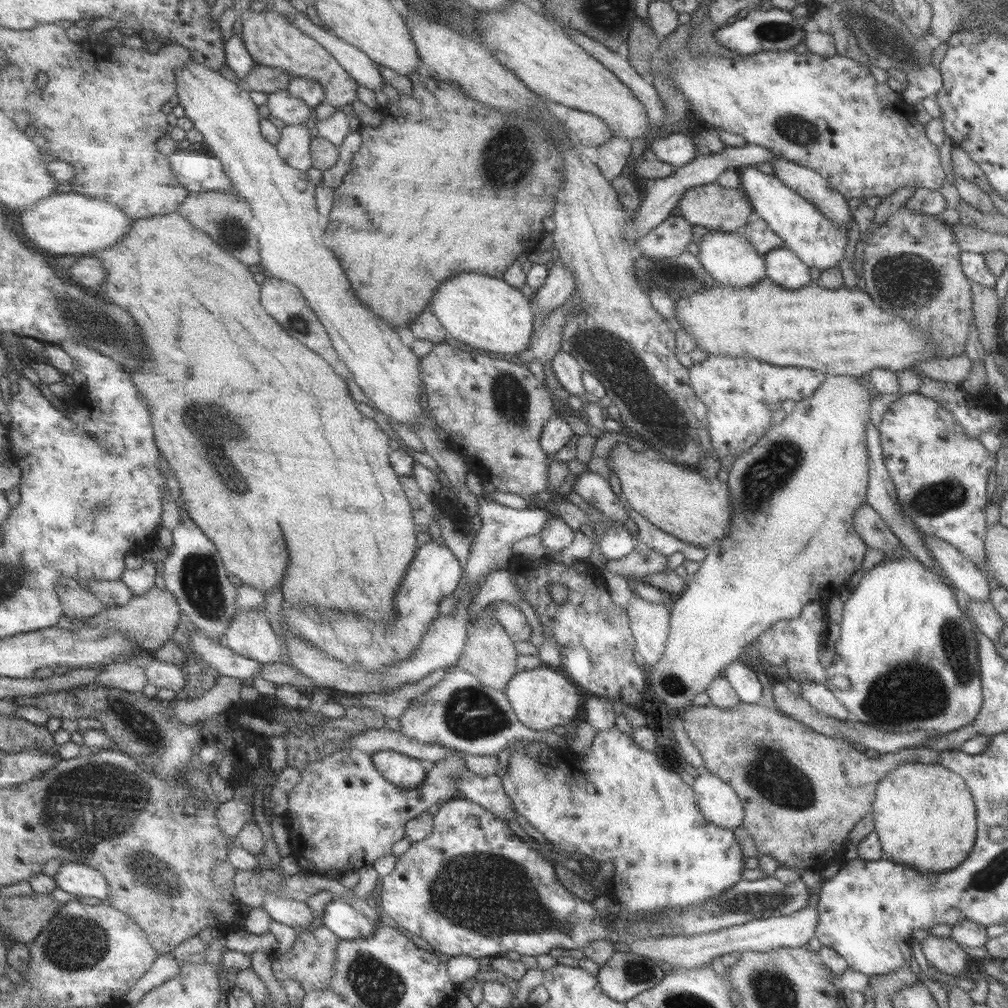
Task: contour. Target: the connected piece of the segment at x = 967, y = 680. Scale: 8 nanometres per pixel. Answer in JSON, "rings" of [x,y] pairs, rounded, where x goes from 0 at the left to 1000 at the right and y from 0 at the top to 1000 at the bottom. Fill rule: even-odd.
{"rings":[[[885,553],[883,557],[871,559],[857,570],[853,579],[845,588],[836,592],[838,603],[833,633],[828,637],[828,652],[825,660],[819,664],[819,676],[816,678],[826,689],[841,703],[842,712],[847,716],[857,716],[879,726],[907,726],[918,724],[920,728],[936,728],[950,724],[967,714],[975,699],[972,655],[970,654],[970,636],[965,619],[967,616],[952,605],[947,587],[924,563],[919,563],[908,554]]]}

